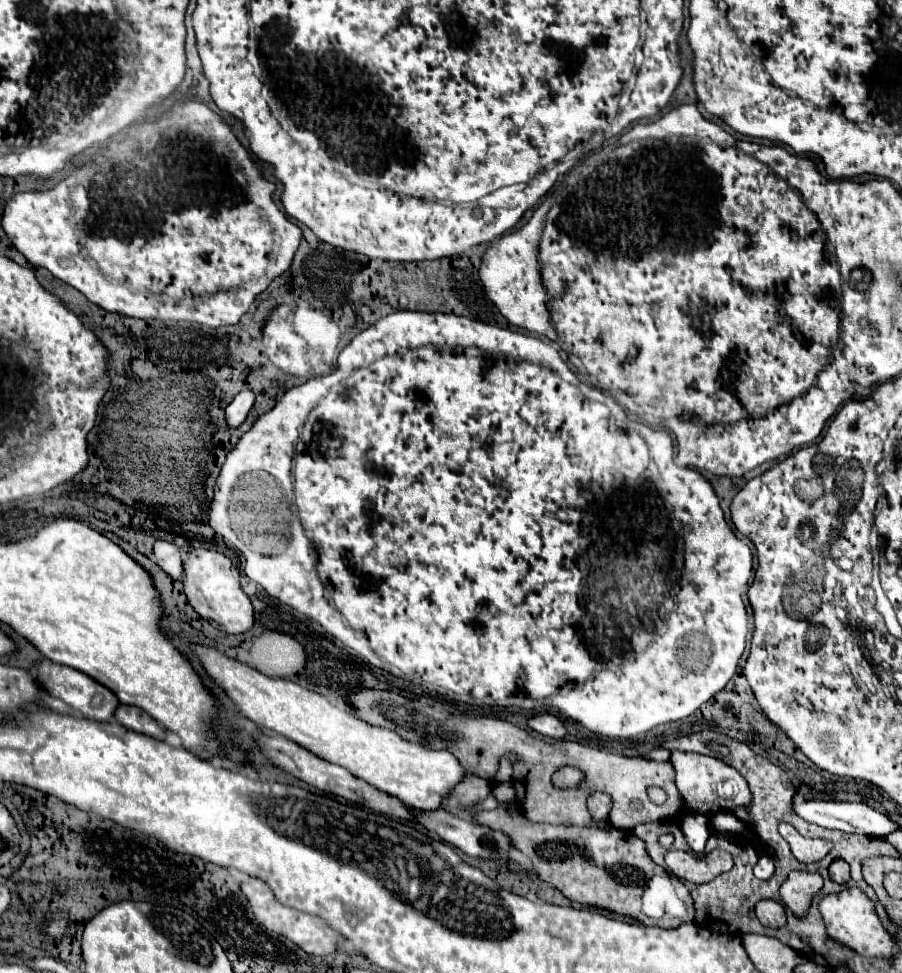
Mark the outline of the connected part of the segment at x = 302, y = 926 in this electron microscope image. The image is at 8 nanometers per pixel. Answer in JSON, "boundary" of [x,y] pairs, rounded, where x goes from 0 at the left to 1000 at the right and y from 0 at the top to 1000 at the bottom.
{"boundary":[[[278,903],[278,905],[274,905],[274,908],[267,908],[267,914],[269,914],[269,918],[274,920],[274,924],[276,924],[278,932],[280,932],[280,938],[283,938],[285,947],[287,947],[292,953],[296,953],[296,955],[300,955],[300,957],[305,957],[305,959],[318,963],[320,967],[325,967],[325,969],[331,971],[338,979],[345,979],[345,982],[365,982],[365,979],[369,979],[369,977],[374,975],[374,969],[376,969],[378,963],[376,963],[371,957],[367,957],[356,945],[351,945],[351,942],[347,942],[347,940],[336,940],[336,938],[331,938],[331,936],[327,936],[327,934],[323,934],[323,932],[312,930],[312,928],[305,924],[303,916],[300,916],[292,905]]]}

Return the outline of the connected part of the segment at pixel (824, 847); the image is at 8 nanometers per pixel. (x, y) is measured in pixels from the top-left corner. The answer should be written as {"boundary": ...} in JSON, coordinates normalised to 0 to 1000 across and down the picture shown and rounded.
{"boundary":[[[875,846],[864,848],[866,860],[875,866],[877,877],[886,883],[888,887],[904,887],[909,885],[924,872],[921,864],[911,862],[892,862],[888,860]]]}

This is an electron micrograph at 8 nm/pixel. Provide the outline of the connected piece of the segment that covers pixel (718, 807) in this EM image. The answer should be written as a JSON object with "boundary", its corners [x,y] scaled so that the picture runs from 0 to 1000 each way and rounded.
{"boundary":[[[746,772],[744,784],[748,788],[748,806],[762,829],[771,836],[779,838],[795,838],[799,834],[813,834],[833,827],[833,813],[828,809],[828,803],[822,799],[819,792],[808,788],[802,780],[795,778],[784,778],[777,774],[757,774],[757,772]]]}

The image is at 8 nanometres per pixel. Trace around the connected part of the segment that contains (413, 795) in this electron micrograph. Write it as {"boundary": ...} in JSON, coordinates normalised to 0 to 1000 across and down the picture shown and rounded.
{"boundary":[[[214,665],[229,694],[238,698],[241,704],[249,708],[249,712],[261,720],[267,733],[278,739],[283,745],[292,749],[300,749],[349,774],[356,780],[363,780],[371,786],[382,788],[394,799],[405,801],[414,809],[420,809],[436,819],[442,819],[447,825],[469,831],[482,834],[489,829],[493,821],[498,821],[500,813],[520,797],[518,790],[504,780],[502,774],[489,770],[480,772],[465,764],[456,764],[440,755],[433,749],[409,745],[396,735],[387,733],[363,720],[358,714],[327,704],[316,698],[300,698],[280,690],[278,686],[245,673],[238,667]]]}

